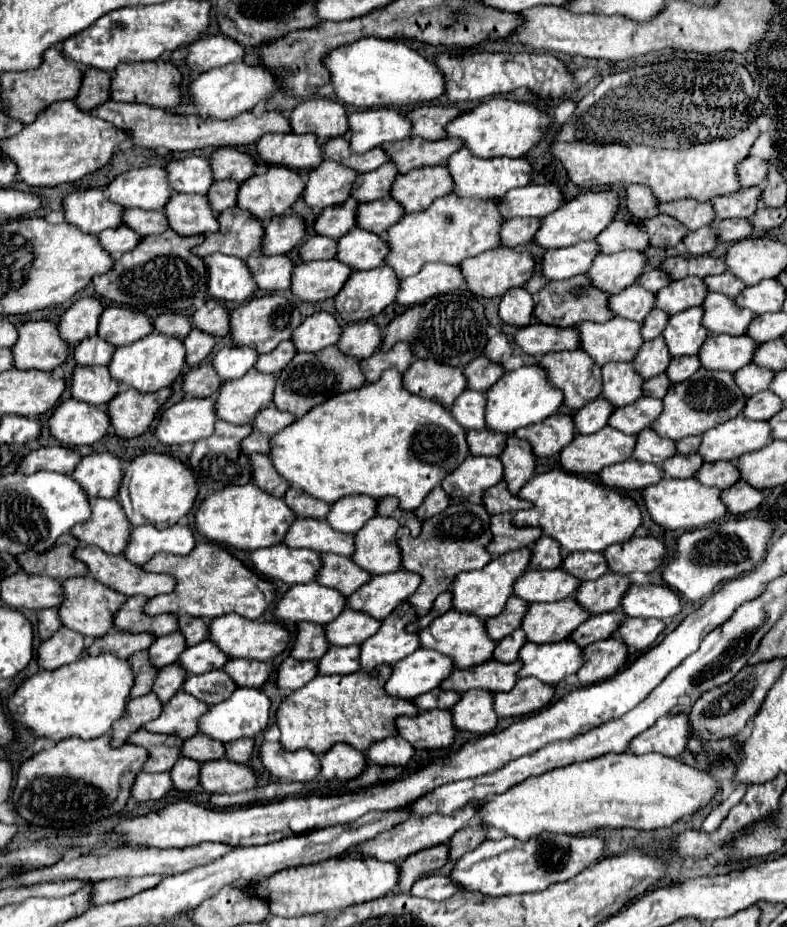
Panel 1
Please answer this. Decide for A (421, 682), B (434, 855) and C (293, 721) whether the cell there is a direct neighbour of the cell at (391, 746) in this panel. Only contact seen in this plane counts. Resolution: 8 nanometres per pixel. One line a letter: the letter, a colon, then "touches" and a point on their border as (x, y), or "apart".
A: apart
B: apart
C: touches (381, 740)

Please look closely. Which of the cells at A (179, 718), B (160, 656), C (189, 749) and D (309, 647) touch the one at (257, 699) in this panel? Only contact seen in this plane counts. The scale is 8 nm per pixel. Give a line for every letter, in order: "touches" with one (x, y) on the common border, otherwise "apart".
A: touches (201, 718)
B: apart
C: touches (211, 737)
D: apart

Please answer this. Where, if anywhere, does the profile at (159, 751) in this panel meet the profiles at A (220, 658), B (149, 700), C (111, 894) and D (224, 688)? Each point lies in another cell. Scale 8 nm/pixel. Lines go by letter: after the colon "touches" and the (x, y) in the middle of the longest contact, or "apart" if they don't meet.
A: apart
B: touches (134, 733)
C: apart
D: apart

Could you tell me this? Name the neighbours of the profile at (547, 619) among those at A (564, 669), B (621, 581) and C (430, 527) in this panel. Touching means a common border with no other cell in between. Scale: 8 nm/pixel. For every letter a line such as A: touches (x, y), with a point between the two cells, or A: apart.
A: touches (547, 642)
B: touches (582, 606)
C: apart

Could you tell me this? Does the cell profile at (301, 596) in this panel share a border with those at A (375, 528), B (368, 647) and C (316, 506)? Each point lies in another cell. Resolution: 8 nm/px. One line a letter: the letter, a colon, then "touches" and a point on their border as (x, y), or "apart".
A: apart
B: apart
C: apart

